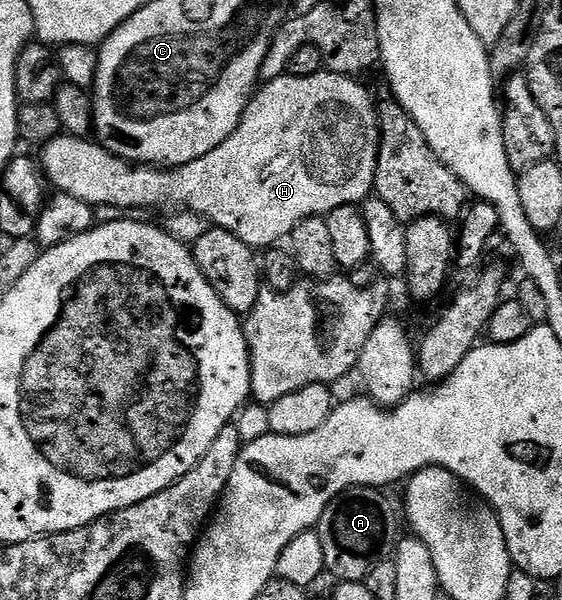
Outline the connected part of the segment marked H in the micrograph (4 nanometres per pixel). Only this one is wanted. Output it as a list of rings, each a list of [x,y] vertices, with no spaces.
[[[325,70],[314,73],[310,77],[296,77],[287,74],[275,80],[267,80],[251,96],[248,106],[242,115],[241,122],[238,123],[236,130],[226,141],[220,146],[216,146],[216,150],[204,154],[204,158],[196,158],[190,164],[182,164],[178,168],[163,170],[153,166],[135,166],[129,160],[112,154],[103,144],[99,144],[93,139],[85,136],[71,136],[69,134],[57,136],[49,140],[47,144],[41,145],[40,152],[42,152],[42,156],[40,155],[40,163],[43,172],[46,174],[47,181],[57,191],[64,194],[72,194],[72,198],[80,198],[80,202],[88,202],[95,209],[100,206],[116,206],[123,210],[158,207],[174,208],[170,210],[189,209],[189,211],[195,212],[197,216],[202,217],[203,220],[209,222],[213,227],[223,228],[232,234],[236,234],[236,238],[240,238],[240,242],[244,242],[249,248],[269,250],[279,242],[285,241],[289,237],[290,231],[300,222],[304,222],[313,216],[326,218],[330,215],[330,212],[338,207],[361,205],[374,192],[374,179],[376,178],[376,166],[378,165],[378,147],[382,137],[382,125],[378,123],[378,104],[376,100],[370,97],[370,92],[364,85],[358,83],[362,82],[359,82],[353,76],[341,76],[335,72],[327,72]]]

